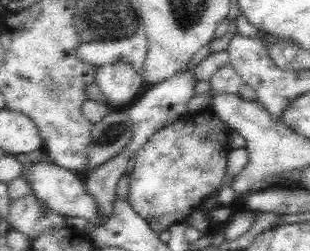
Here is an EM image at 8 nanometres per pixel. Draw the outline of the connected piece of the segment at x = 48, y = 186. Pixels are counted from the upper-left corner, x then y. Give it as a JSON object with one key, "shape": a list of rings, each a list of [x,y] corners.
{"shape":[[[38,161],[33,165],[22,165],[22,173],[26,176],[30,186],[32,186],[32,194],[40,198],[49,209],[63,216],[87,218],[88,221],[95,224],[101,223],[102,210],[98,208],[98,200],[94,200],[86,190],[85,180],[80,175],[66,168],[54,165],[54,163],[46,161]]]}

